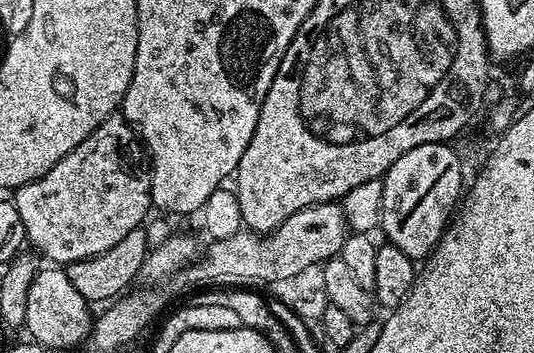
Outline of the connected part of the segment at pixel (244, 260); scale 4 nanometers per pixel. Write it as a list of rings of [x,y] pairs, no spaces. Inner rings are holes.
[[[338,203],[314,204],[297,210],[297,214],[285,218],[285,222],[281,222],[281,226],[270,234],[242,230],[224,240],[212,239],[208,243],[208,248],[206,245],[202,255],[183,269],[181,279],[187,284],[199,284],[202,280],[216,280],[215,284],[219,286],[259,286],[255,284],[266,286],[270,281],[292,277],[301,271],[312,270],[316,266],[326,264],[329,260],[336,259],[342,253],[343,243],[347,241],[348,235],[347,217],[344,216],[342,207]]]

